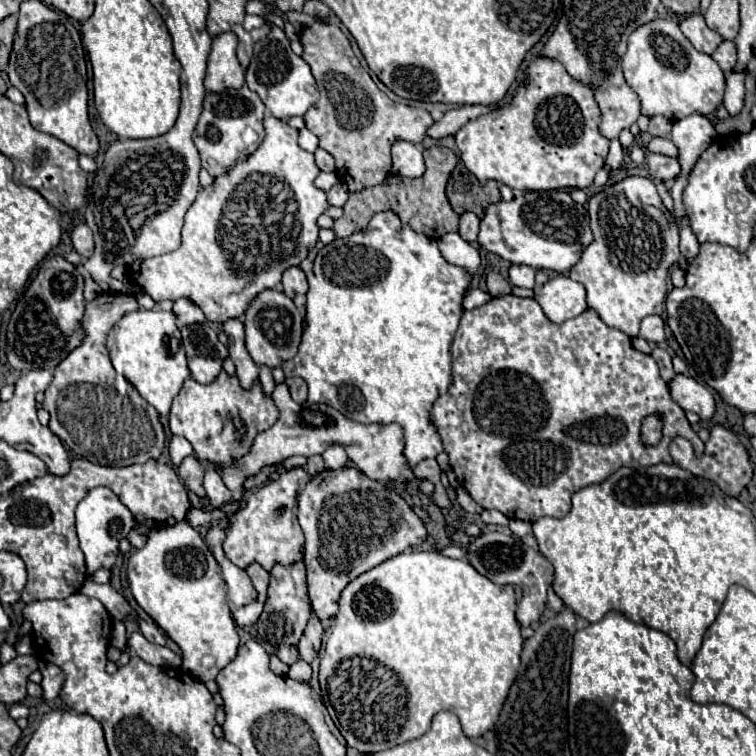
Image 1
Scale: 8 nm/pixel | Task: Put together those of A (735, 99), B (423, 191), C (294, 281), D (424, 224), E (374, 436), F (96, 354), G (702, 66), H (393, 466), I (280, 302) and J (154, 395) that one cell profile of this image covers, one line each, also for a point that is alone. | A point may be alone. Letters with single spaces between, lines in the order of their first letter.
A
B D
C
E H
F
G
I
J

